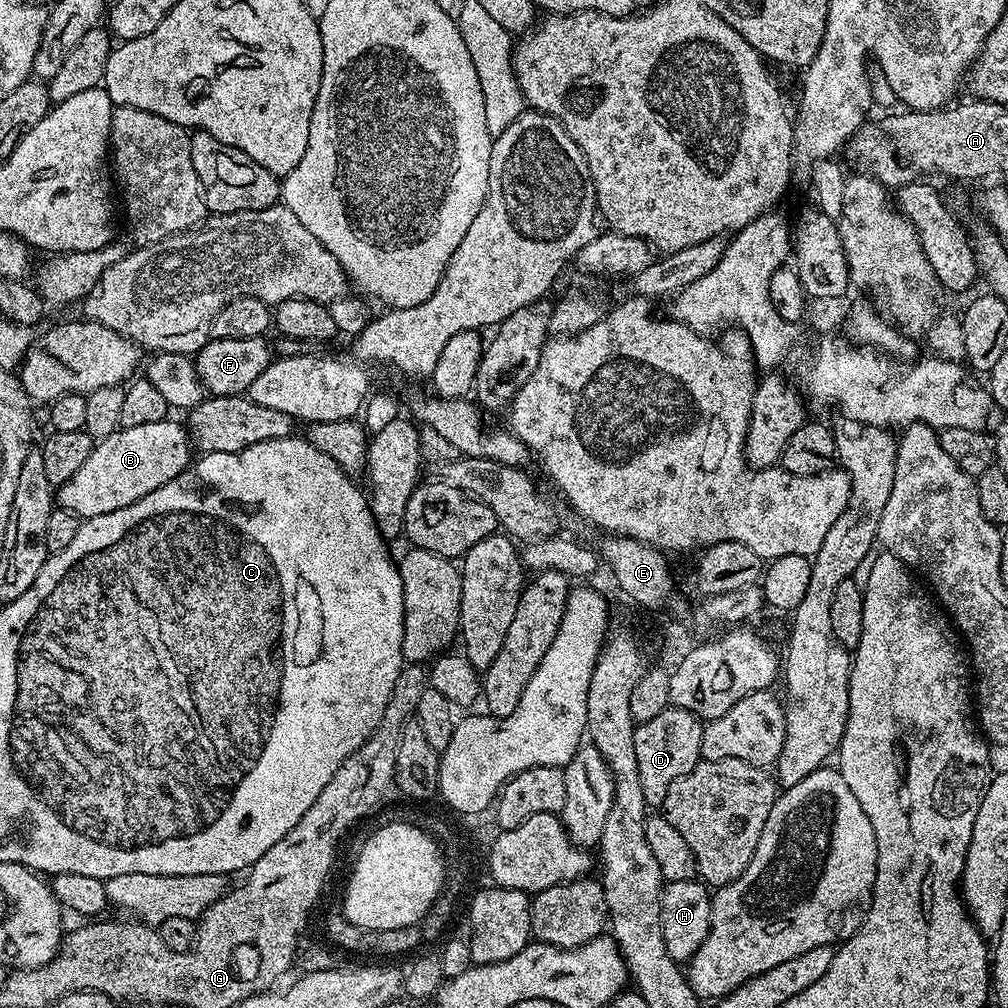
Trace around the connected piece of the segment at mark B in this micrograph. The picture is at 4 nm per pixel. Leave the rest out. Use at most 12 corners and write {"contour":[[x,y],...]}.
{"contour":[[175,418],[121,427],[93,447],[59,507],[110,514],[189,471]]}

